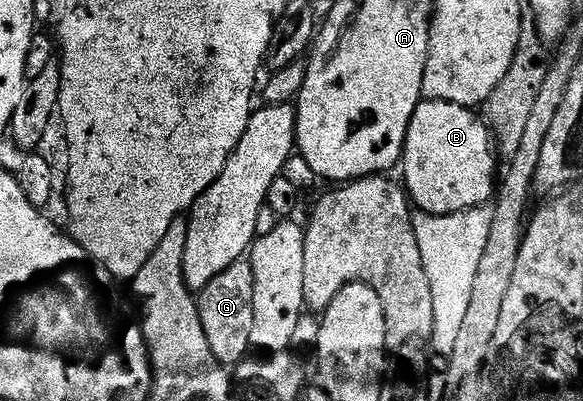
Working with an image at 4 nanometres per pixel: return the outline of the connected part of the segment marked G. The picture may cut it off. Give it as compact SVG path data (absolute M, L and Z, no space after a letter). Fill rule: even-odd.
M242 260L219 272L207 288L196 295L199 320L203 320L203 332L207 332L207 344L226 368L236 368L251 354L251 328L255 324L255 272L252 261Z

